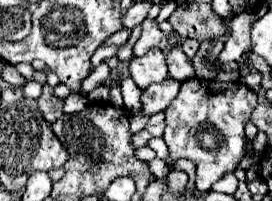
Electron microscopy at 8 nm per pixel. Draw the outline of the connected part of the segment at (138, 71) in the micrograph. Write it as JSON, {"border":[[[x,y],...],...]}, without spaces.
{"border":[[[152,48],[142,58],[134,56],[130,60],[130,76],[136,82],[136,86],[140,86],[142,90],[152,82],[164,80],[168,76],[164,54],[158,48]]]}

